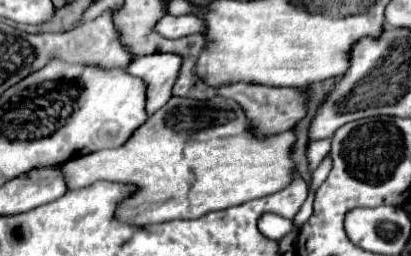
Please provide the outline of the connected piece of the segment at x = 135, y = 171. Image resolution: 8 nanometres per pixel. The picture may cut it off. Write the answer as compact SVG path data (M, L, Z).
M214 97L204 103L194 99L170 99L166 107L156 111L144 125L140 125L124 145L116 149L102 149L90 157L82 155L72 159L64 163L62 173L68 191L88 187L96 181L132 185L134 191L122 199L114 217L132 227L146 227L172 219L198 219L210 211L226 209L230 205L240 205L250 199L280 191L280 187L290 183L290 171L294 167L290 159L292 143L292 131L284 131L272 139L254 139L248 133L242 109L232 99Z

